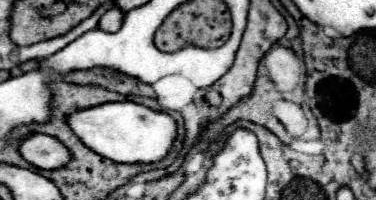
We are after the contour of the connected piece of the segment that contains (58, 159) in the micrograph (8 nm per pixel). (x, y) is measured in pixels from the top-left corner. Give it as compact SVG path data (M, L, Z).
M38 132L28 134L20 142L18 150L26 162L30 162L32 166L36 166L40 170L56 170L56 168L64 166L64 162L68 162L68 158L70 158L66 146L60 140L56 140L48 134L38 134Z

